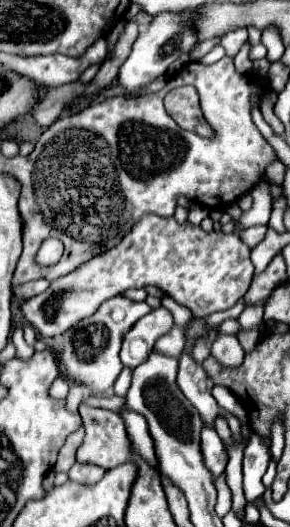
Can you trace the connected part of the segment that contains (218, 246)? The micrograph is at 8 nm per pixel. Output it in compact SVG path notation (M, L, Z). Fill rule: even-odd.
M145 214L115 248L99 254L65 278L53 280L43 294L27 298L21 304L21 312L41 336L51 338L91 316L107 298L149 284L203 318L219 310L229 310L241 296L245 296L253 278L250 252L251 248L237 233L207 234L189 222L177 224L175 218Z

